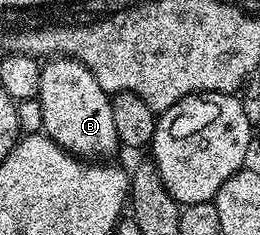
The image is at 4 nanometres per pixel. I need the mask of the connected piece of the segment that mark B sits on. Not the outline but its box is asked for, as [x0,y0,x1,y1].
[37,57,121,161]

